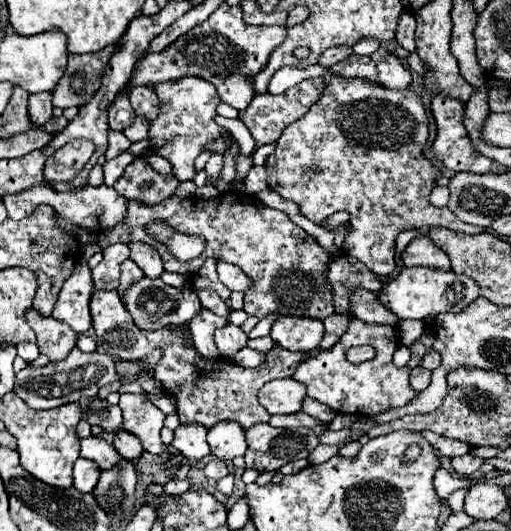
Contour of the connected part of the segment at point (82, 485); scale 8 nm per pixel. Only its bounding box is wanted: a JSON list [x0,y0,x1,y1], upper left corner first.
[73,457,101,491]

